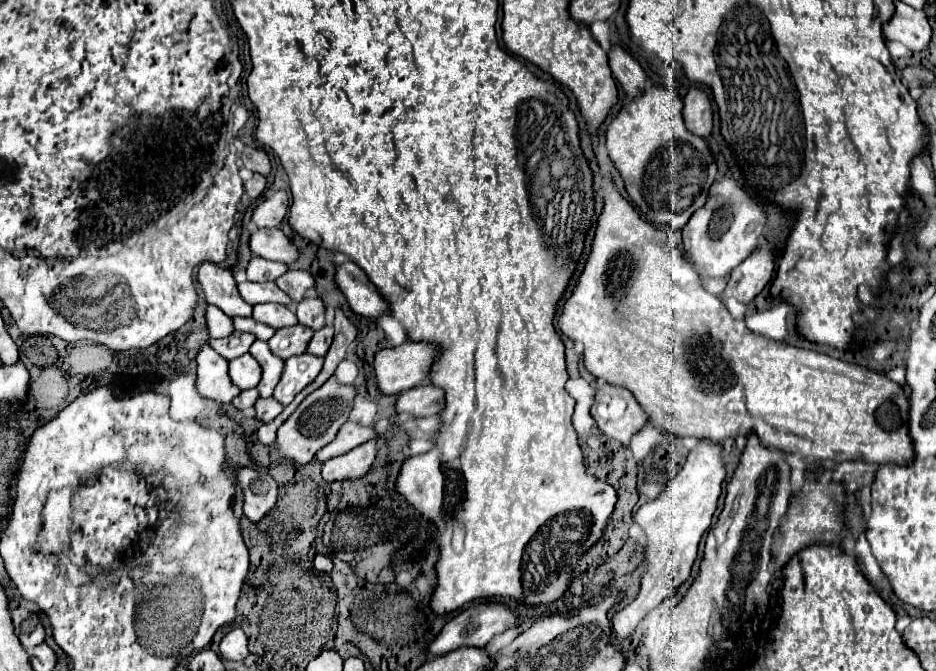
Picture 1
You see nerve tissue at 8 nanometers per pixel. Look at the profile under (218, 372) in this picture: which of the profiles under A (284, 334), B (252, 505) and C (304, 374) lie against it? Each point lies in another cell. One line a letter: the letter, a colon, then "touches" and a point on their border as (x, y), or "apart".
A: apart
B: apart
C: apart

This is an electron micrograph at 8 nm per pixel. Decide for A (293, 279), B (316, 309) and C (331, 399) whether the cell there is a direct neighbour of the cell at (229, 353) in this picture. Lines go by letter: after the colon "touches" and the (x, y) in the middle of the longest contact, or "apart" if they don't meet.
A: apart
B: apart
C: apart

